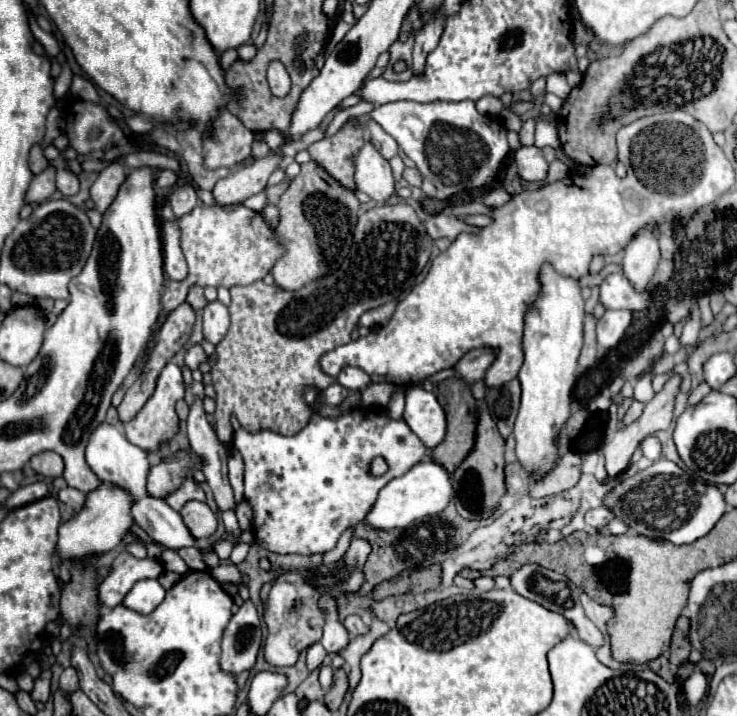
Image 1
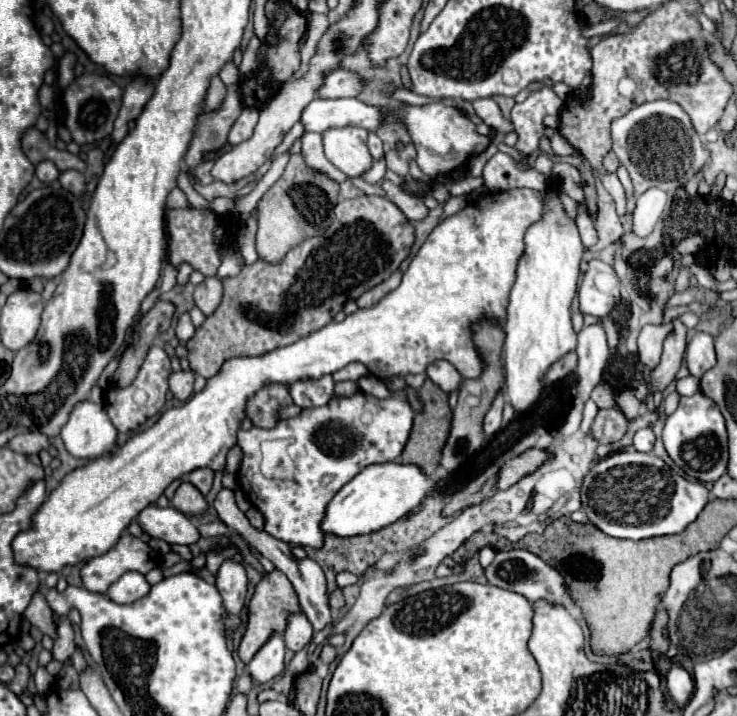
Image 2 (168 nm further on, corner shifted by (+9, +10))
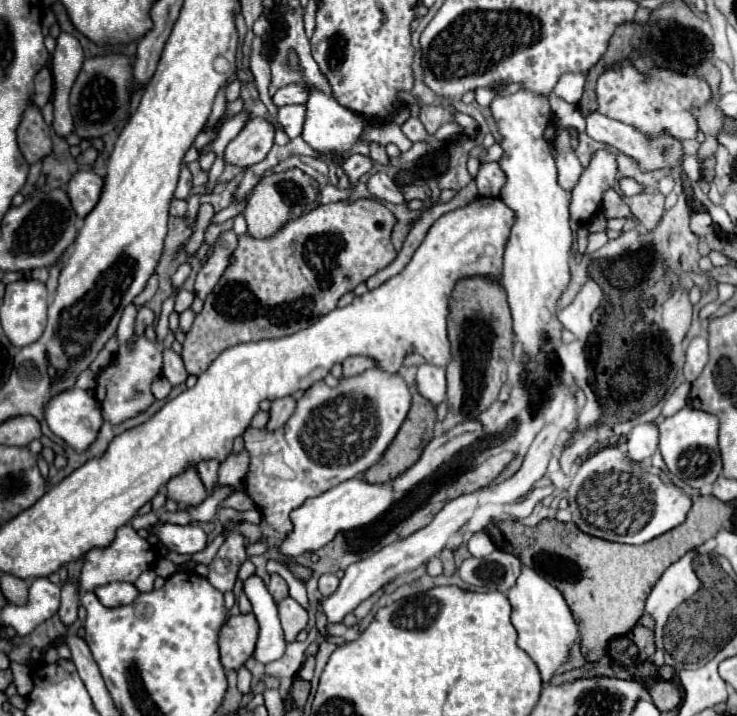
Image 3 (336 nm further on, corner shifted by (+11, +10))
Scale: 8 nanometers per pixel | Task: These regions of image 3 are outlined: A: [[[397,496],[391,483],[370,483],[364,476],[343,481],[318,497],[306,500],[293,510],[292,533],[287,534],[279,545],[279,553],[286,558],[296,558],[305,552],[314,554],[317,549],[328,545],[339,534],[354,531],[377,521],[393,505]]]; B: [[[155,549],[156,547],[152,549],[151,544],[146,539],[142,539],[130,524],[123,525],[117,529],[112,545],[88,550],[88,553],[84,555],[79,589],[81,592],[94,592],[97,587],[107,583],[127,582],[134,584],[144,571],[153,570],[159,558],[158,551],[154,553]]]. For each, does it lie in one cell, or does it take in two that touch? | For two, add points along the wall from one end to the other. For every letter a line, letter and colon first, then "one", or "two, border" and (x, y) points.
A: one
B: one

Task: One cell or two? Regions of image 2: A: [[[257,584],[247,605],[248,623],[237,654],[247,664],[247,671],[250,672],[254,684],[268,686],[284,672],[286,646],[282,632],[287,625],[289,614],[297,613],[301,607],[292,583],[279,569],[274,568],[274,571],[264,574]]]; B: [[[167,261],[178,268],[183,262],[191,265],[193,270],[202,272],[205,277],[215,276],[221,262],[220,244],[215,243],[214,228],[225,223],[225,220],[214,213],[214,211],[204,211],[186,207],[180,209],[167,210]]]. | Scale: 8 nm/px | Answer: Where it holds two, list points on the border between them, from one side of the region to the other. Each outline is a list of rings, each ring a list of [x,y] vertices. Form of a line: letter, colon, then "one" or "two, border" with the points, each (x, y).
A: two, border (281, 633), (274, 631), (246, 663)
B: one

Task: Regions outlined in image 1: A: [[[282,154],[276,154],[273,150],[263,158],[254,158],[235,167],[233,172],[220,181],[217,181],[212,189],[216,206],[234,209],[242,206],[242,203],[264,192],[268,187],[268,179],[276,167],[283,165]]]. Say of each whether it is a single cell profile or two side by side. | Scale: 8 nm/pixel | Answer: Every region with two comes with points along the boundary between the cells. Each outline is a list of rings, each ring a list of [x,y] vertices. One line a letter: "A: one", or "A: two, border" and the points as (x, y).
A: one

